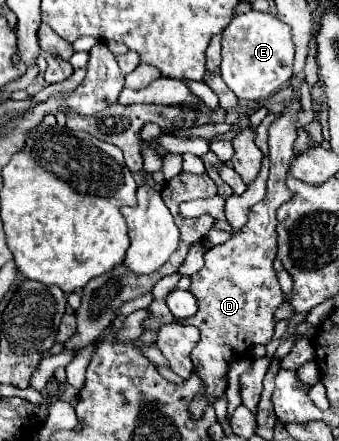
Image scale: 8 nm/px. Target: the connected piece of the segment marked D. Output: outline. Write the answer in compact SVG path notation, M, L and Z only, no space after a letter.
M299 102L289 106L283 116L271 124L269 128L269 180L265 198L249 210L249 218L241 230L233 232L225 244L213 246L205 252L203 268L191 276L189 292L197 296L199 312L193 318L183 320L183 326L195 326L201 332L201 340L193 348L193 374L201 374L201 378L209 384L209 390L201 392L191 400L189 414L193 418L201 418L203 410L211 406L219 396L227 390L227 370L229 364L237 358L243 358L247 350L255 344L267 344L273 336L275 308L285 300L277 282L277 274L273 270L273 260L277 254L277 218L275 212L281 204L291 200L291 192L285 186L289 176L289 166L293 158L293 142L297 138L297 128L293 126L293 116L299 110Z

